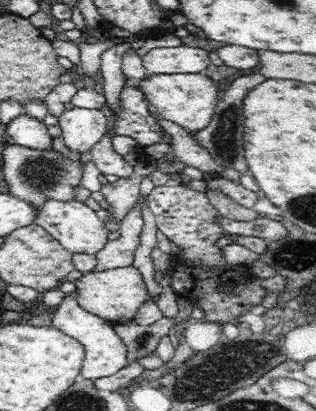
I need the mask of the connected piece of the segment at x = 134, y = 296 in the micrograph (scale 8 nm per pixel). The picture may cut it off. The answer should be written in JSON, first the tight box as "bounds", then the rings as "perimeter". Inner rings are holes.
{"bounds":[76,266,149,323],"perimeter":[[[137,266],[115,267],[107,271],[89,271],[76,280],[76,300],[84,309],[112,323],[131,322],[149,297],[142,272]]]}

